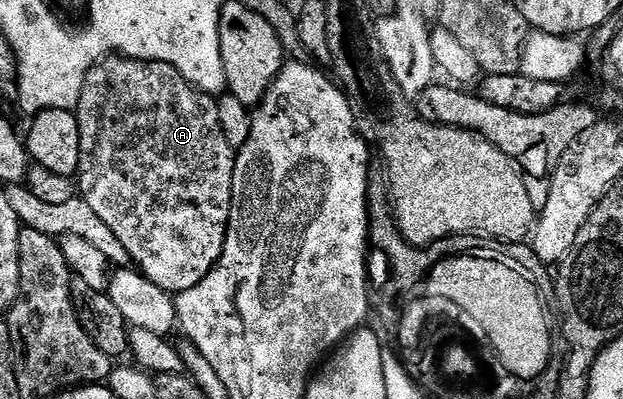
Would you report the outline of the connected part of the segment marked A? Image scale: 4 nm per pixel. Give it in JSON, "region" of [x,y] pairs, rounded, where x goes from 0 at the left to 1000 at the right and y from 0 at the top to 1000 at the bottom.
{"region":[[[175,140],[164,155],[156,155],[144,170],[135,203],[128,258],[119,278],[125,321],[130,331],[130,391],[125,434],[125,486],[144,521],[196,602],[196,622],[210,642],[213,659],[239,707],[254,712],[254,722],[268,727],[281,742],[311,722],[347,667],[347,654],[356,642],[363,612],[363,581],[369,551],[369,511],[376,471],[376,411],[379,388],[376,371],[363,351],[356,331],[356,301],[350,301],[352,253],[342,238],[316,226],[279,170],[265,155],[236,155],[220,145]]]}

